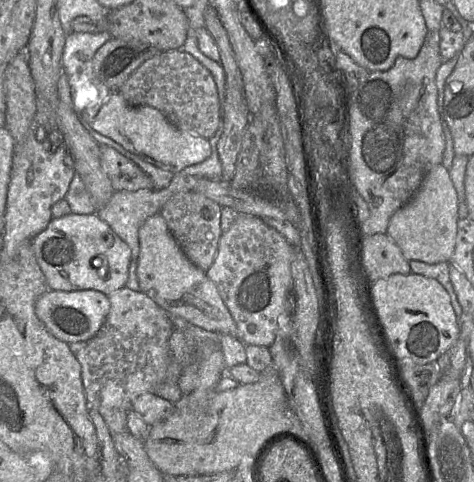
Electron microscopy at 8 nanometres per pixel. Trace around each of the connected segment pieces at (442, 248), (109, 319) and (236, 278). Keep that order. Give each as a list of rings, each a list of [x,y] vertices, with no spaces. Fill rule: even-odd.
[[[439,164],[425,175],[410,200],[391,216],[386,234],[409,263],[449,262],[455,248],[458,219],[458,198],[455,188],[448,170]]]
[[[123,287],[107,295],[110,310],[99,332],[76,352],[89,409],[132,409],[133,400],[165,381],[177,382],[182,366],[171,355],[171,316],[143,292]]]
[[[240,213],[230,229],[222,234],[215,260],[206,273],[216,285],[223,302],[235,320],[238,331],[237,338],[245,345],[269,348],[275,341],[280,328],[291,322],[295,310],[291,310],[288,295],[294,289],[291,264],[295,258],[295,247],[260,217]]]

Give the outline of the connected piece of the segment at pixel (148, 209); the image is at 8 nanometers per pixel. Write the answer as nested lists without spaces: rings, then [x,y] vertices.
[[[178,173],[174,175],[174,178],[172,179],[170,185],[162,190],[154,190],[154,189],[142,189],[142,190],[138,190],[138,191],[116,191],[113,196],[111,197],[111,199],[109,200],[109,202],[100,210],[97,211],[96,214],[98,214],[98,216],[104,220],[112,229],[113,231],[130,247],[131,249],[131,261],[137,261],[138,257],[139,257],[139,253],[140,253],[140,243],[139,243],[139,229],[141,227],[141,225],[151,216],[159,214],[162,207],[165,205],[165,203],[175,194],[175,193],[179,193],[179,192],[188,192],[188,191],[192,191],[195,188],[195,185],[197,184],[198,180],[200,178],[205,178],[205,177],[199,177],[199,176],[195,176],[195,175],[189,175],[189,174],[183,174],[183,173]]]

